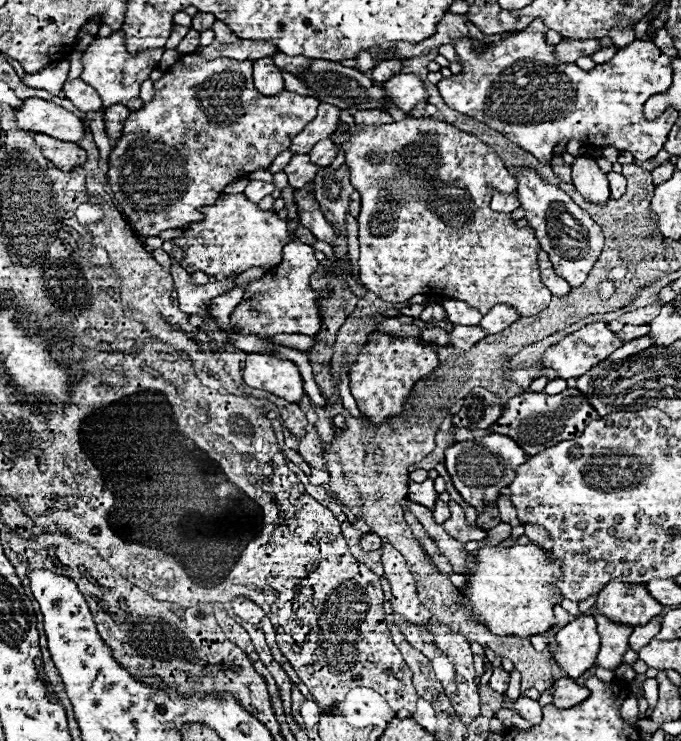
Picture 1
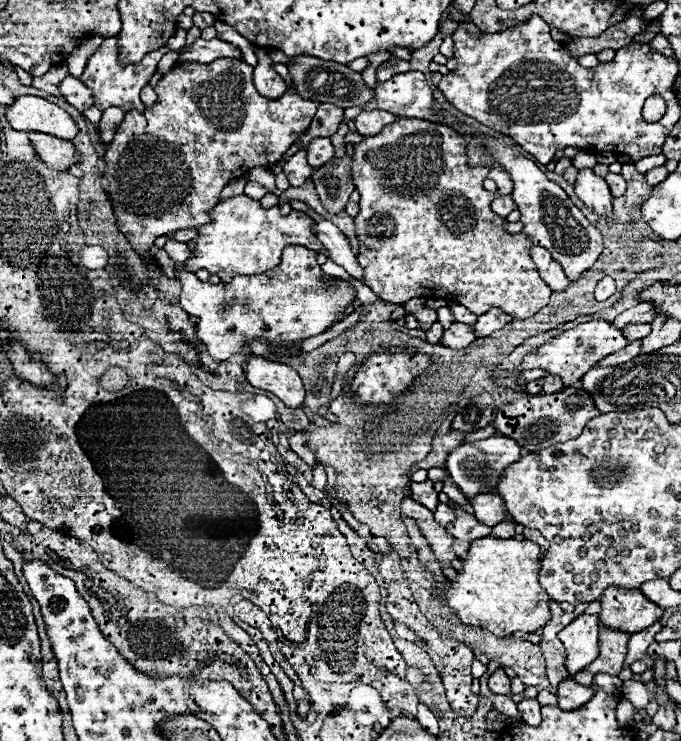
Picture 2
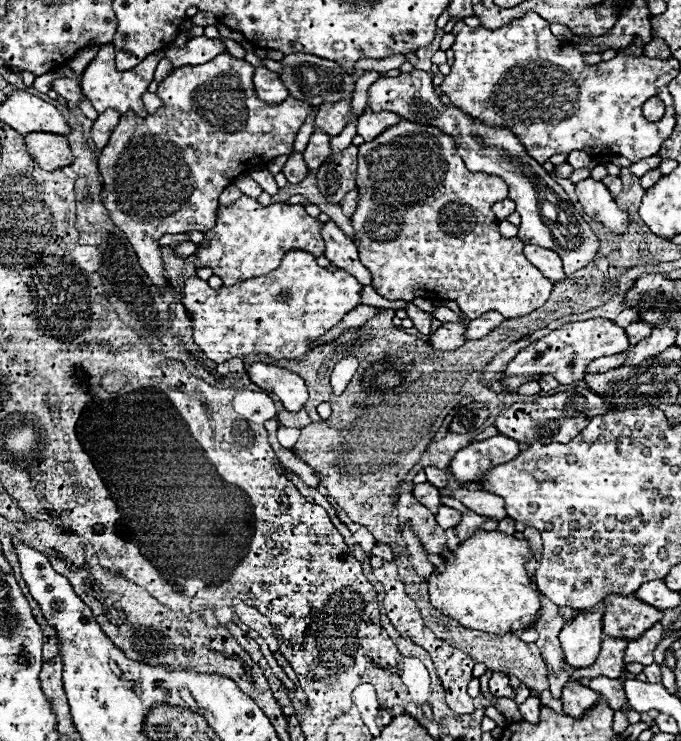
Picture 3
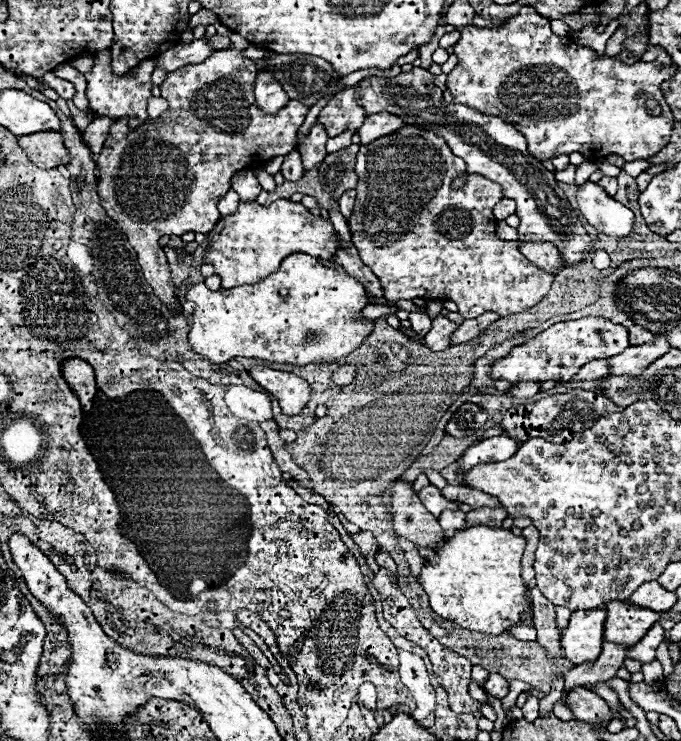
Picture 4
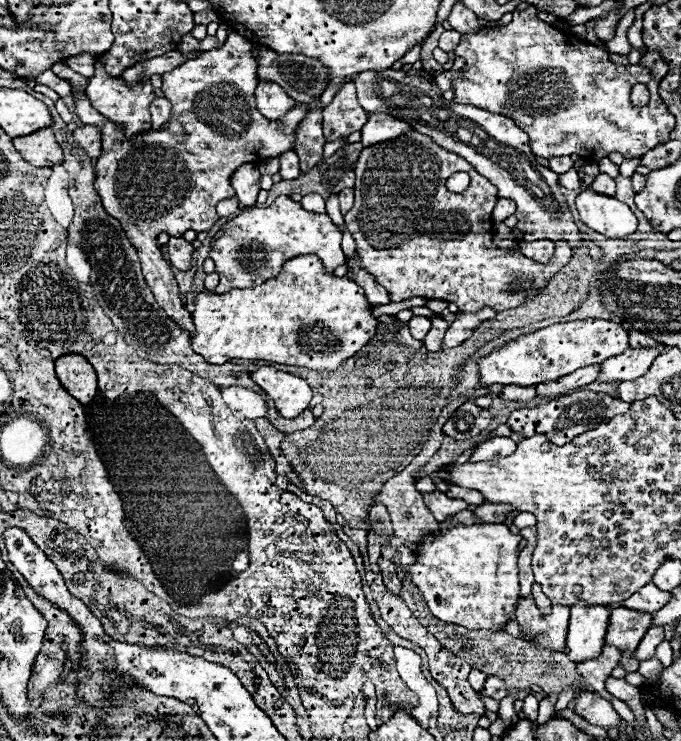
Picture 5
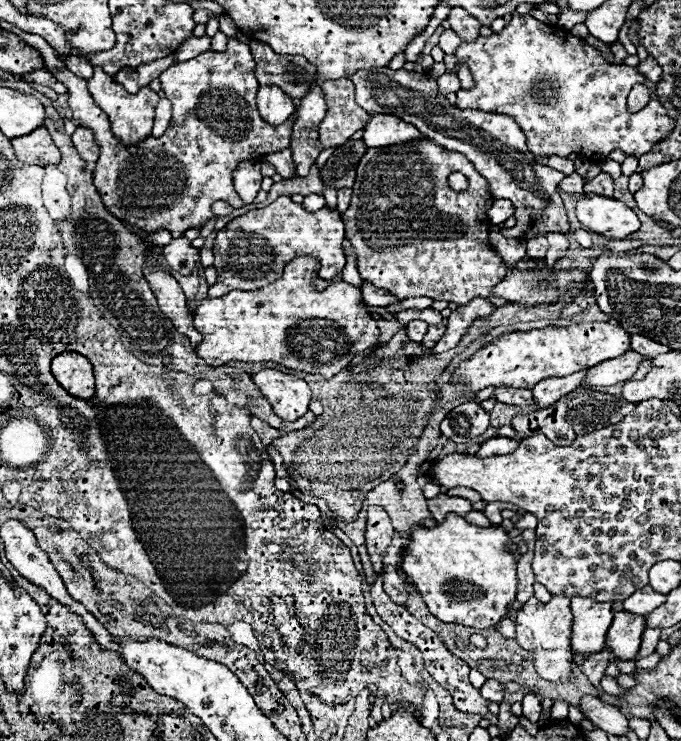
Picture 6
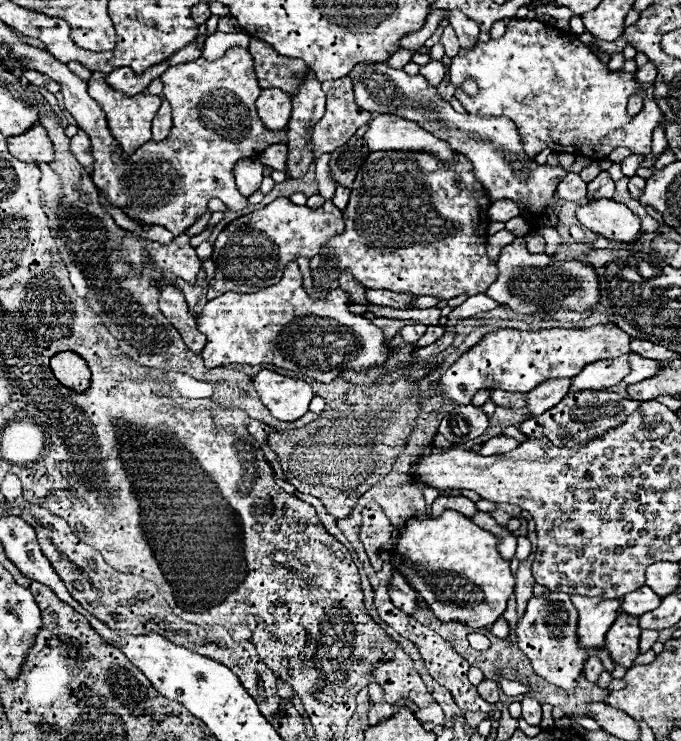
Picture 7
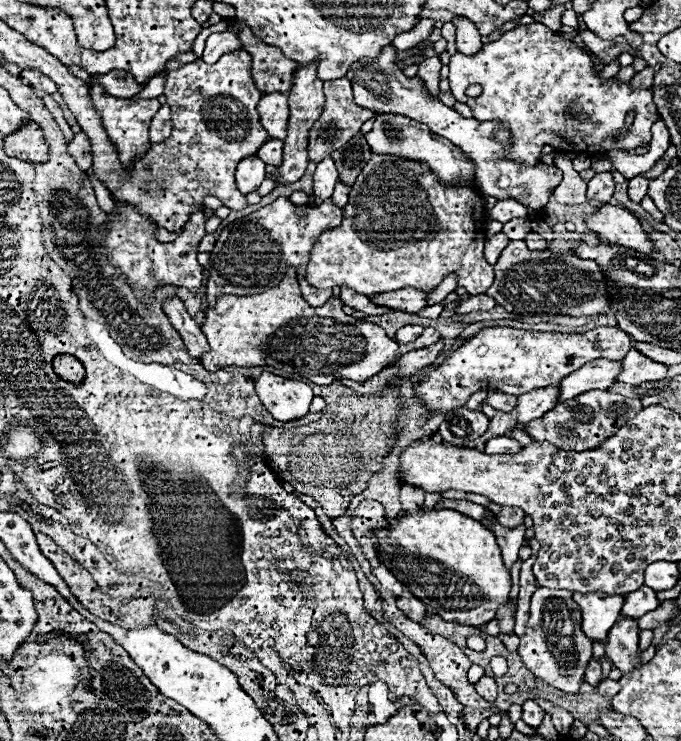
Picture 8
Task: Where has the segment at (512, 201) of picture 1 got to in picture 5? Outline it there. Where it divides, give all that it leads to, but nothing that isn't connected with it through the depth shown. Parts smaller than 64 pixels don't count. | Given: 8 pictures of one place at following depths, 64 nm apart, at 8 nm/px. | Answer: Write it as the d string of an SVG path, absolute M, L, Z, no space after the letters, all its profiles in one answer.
M500 198L492 210L492 220L494 222L504 222L508 216L512 216L516 212L516 204L512 200Z

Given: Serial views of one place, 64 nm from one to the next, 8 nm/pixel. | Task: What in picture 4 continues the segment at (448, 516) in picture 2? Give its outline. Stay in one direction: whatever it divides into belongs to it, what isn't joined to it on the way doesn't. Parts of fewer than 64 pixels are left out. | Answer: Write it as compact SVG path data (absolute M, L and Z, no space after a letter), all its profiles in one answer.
M444 510L444 514L438 520L440 520L440 526L444 530L462 530L462 526L466 526L466 512L462 512L462 510Z

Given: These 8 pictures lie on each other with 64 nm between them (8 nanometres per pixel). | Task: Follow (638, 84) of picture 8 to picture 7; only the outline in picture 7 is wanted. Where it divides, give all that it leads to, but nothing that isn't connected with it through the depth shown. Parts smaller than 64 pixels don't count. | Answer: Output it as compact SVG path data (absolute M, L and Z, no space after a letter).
M652 62L640 66L640 68L636 70L634 78L636 78L636 82L648 82L648 84L652 84L652 82L656 80L656 66L654 66Z

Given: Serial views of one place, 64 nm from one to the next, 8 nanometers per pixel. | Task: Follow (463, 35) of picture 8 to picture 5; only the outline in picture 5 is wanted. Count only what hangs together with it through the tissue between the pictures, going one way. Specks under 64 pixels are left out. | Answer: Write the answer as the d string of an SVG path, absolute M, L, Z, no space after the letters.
M454 4L448 22L452 26L452 30L460 32L460 34L476 34L476 30L482 30L484 26L478 22L478 18L472 14L472 10L468 10L464 4Z

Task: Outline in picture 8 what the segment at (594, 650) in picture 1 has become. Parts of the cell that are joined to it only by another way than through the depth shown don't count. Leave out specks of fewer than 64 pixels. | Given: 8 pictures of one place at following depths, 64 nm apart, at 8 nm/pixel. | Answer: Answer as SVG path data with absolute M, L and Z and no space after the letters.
M574 594L582 610L582 630L590 640L606 640L608 630L618 622L620 610L624 606L624 596L620 594Z

